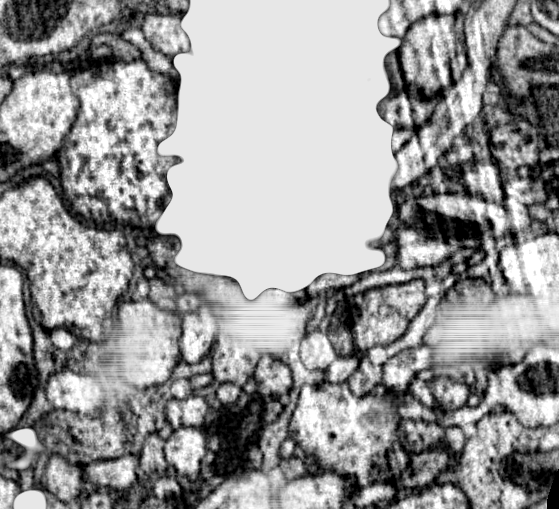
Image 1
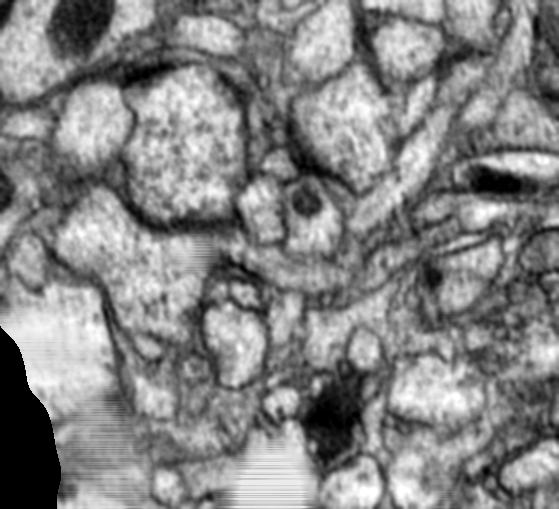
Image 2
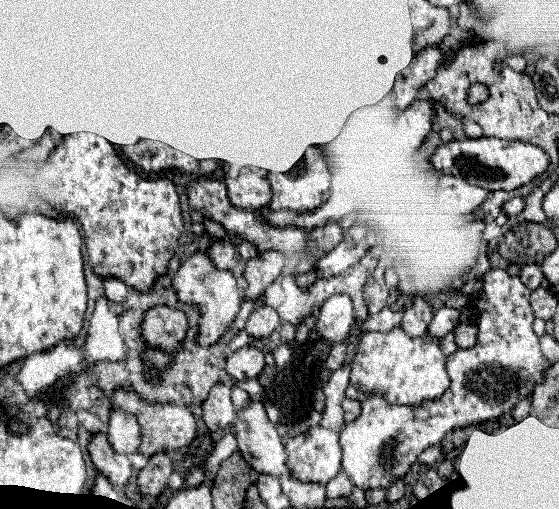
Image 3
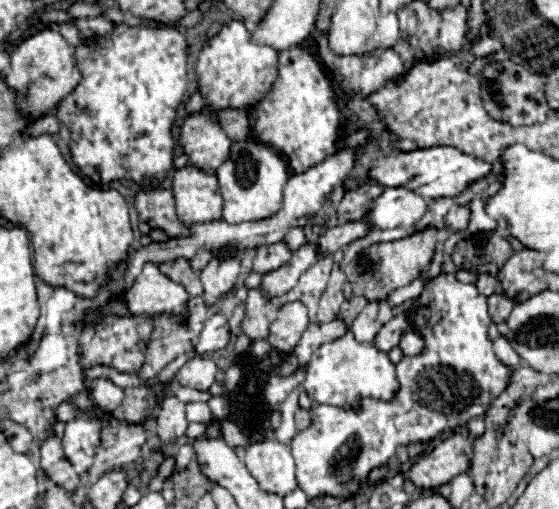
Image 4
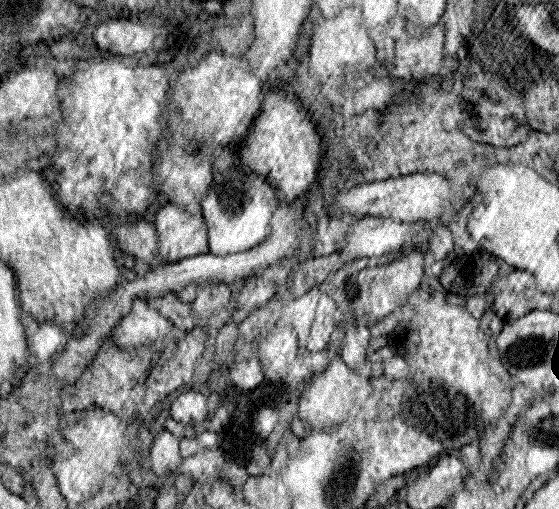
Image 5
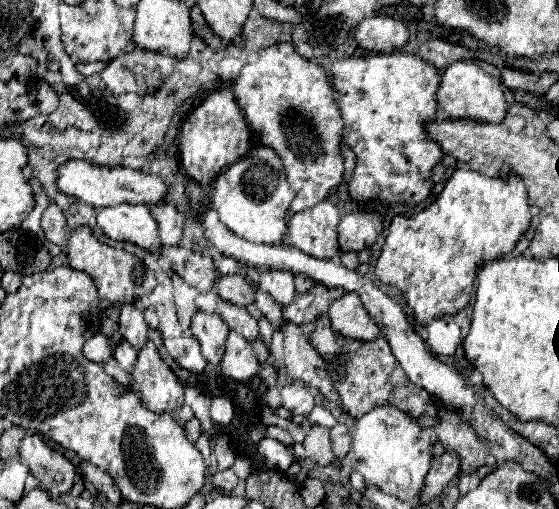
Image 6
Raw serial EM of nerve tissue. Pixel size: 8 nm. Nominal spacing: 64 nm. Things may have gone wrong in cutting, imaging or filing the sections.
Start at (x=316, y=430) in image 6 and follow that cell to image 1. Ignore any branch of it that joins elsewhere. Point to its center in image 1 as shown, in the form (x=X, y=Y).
(x=152, y=461)

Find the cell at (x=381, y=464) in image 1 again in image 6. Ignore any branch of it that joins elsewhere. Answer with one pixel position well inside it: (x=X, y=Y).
(x=159, y=391)

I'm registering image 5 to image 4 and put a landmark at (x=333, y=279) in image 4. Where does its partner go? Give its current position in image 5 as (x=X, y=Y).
(x=322, y=309)

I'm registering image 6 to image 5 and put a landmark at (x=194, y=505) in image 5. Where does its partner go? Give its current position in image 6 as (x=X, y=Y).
(x=285, y=499)

